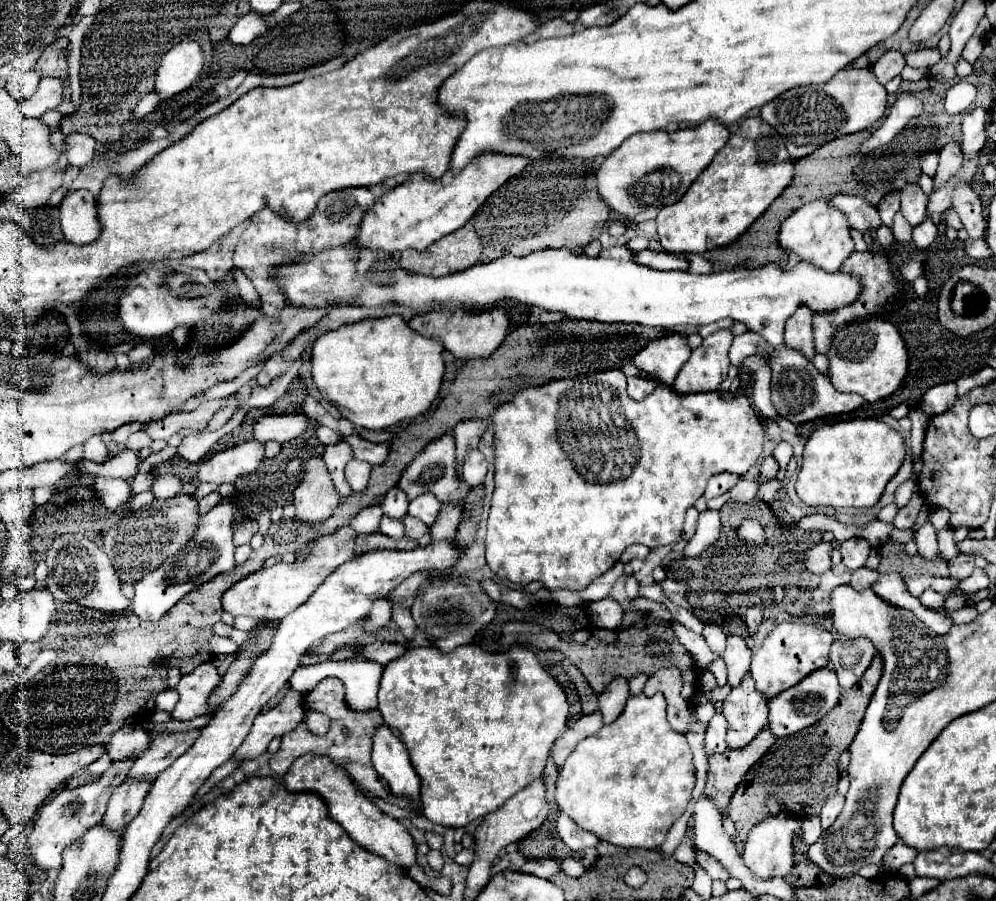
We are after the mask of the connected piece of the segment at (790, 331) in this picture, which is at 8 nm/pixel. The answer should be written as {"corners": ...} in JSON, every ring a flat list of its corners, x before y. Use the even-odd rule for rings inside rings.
{"corners":[[799,305,799,309,785,323,785,345,793,347,797,351,803,351,809,359,815,353,813,333,811,333,811,317,813,317,813,313,809,311,809,307]]}

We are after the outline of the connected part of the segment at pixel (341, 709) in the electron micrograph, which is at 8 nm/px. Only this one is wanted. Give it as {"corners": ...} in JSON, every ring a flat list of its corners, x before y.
{"corners":[[327,677,323,679,313,691,304,695,303,708,321,711,325,715,329,715,331,719,331,729,325,735,311,735,305,725,301,723,295,731,283,735,281,739,281,747,279,751,271,757,271,769,277,775,285,775,289,771,289,767,293,765,295,759,311,753,311,755,321,755,331,759,335,765,339,765,363,791,381,797,389,803,395,803,403,809,413,809,411,805,405,805,405,801,397,801,397,797,393,797,391,793,385,791,381,779,377,777,377,771,373,769,373,761,371,761,371,751,373,751,373,737,377,731,377,725,383,723,383,717,379,713,379,709,367,709,367,711,355,711,347,705,345,701,345,687,341,683,341,679,337,677]]}

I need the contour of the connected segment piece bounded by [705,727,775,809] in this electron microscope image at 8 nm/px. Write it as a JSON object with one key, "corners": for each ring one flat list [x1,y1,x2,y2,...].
{"corners":[[769,727,761,729,761,733,741,749,727,749,723,753,709,755,709,771,707,771,707,785,705,795,717,799,721,809,727,809,729,799,737,785,741,783,745,771,765,755,765,751,775,743,775,735]]}

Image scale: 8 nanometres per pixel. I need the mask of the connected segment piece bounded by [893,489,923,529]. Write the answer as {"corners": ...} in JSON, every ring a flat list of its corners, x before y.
{"corners":[[915,489,915,493,913,493,909,505,903,507,903,509,899,509,899,513,897,513,893,525,895,525,897,529,911,529,913,523,915,523,917,513,921,511,921,507,923,507,923,503,921,503,921,495,919,495,917,489]]}

